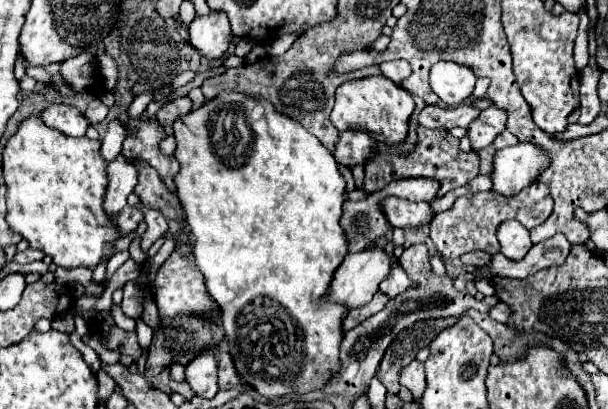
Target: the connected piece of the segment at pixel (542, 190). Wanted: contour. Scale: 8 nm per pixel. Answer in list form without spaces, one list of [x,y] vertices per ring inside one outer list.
[[[536,181],[530,187],[522,189],[518,195],[504,197],[500,193],[492,191],[480,191],[480,193],[470,193],[464,197],[458,197],[452,209],[436,215],[430,223],[430,239],[434,241],[436,249],[442,253],[446,259],[458,259],[464,253],[470,251],[486,251],[490,255],[500,251],[498,239],[496,239],[496,227],[506,221],[506,219],[518,219],[526,229],[532,229],[540,223],[544,223],[552,213],[552,197],[550,189]]]

